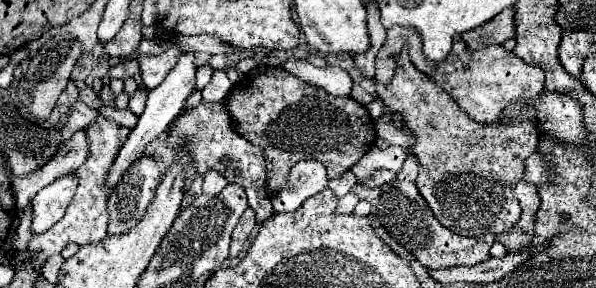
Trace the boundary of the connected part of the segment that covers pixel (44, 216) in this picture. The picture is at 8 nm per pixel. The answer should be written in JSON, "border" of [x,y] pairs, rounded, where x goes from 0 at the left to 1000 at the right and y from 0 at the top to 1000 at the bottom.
{"border":[[[129,608],[99,615],[99,628],[79,642],[59,677],[55,781],[52,781],[55,816],[72,816],[109,747],[109,726],[126,670],[126,649],[129,649]]]}

